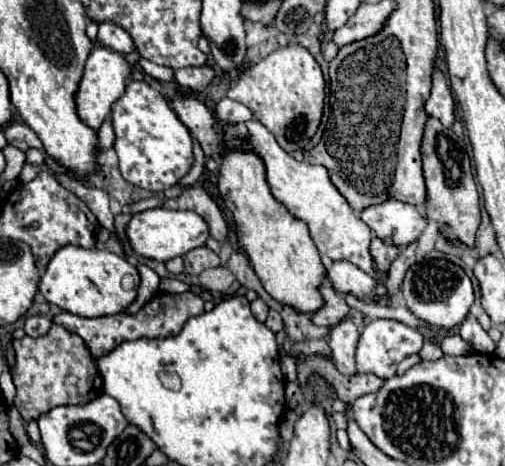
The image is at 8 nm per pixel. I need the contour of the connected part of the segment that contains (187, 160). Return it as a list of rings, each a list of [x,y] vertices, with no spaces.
[[[129,81],[125,93],[113,103],[111,123],[115,129],[115,145],[121,175],[147,191],[165,191],[179,183],[195,163],[193,141],[187,127],[177,119],[167,99],[145,81]]]

